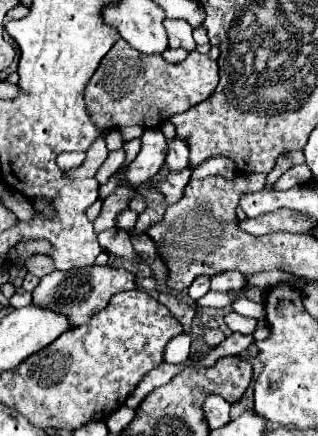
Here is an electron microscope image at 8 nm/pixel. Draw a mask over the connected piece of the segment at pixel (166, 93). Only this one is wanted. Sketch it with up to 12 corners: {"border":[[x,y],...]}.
{"border":[[120,39],[86,85],[100,135],[66,173],[94,177],[104,137],[156,129],[208,99],[218,65],[190,51],[170,65]]}

